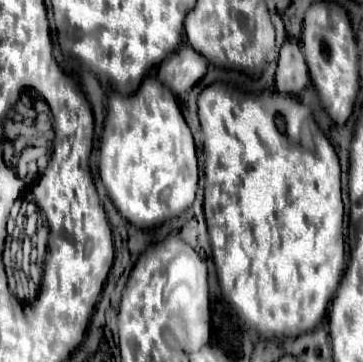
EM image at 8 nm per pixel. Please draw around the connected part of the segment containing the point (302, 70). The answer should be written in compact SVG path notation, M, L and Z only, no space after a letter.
M287 39L279 51L275 87L281 93L299 95L301 89L307 85L307 81L309 81L309 71L301 47L295 39Z

